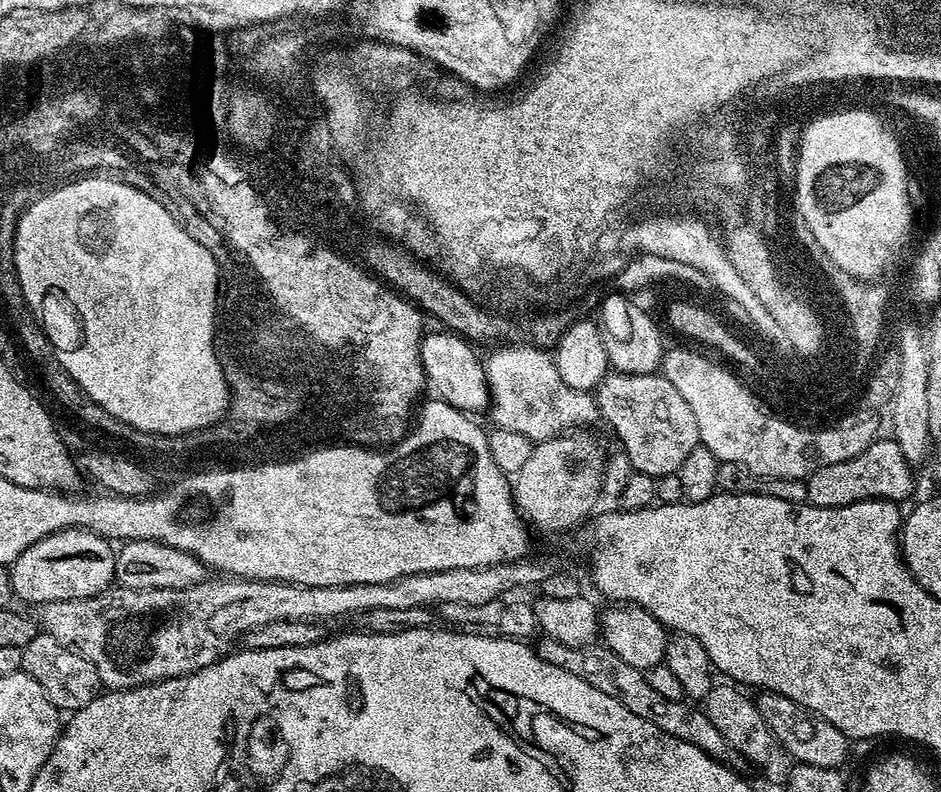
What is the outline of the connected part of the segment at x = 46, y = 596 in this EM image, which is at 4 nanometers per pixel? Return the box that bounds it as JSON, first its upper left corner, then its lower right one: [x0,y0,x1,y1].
[10,528,116,606]

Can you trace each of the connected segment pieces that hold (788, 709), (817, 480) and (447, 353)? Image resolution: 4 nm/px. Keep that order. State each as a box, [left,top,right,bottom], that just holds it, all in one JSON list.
[[755,691,850,769],[806,438,916,508],[420,330,490,414]]

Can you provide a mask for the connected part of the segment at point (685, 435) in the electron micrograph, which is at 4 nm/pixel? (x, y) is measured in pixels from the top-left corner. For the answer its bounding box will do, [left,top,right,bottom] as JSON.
[594,374,700,478]

